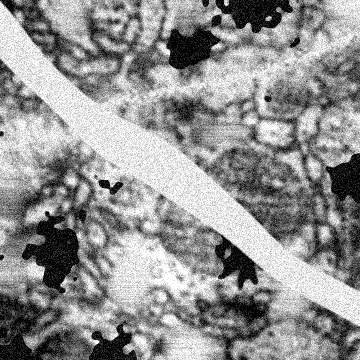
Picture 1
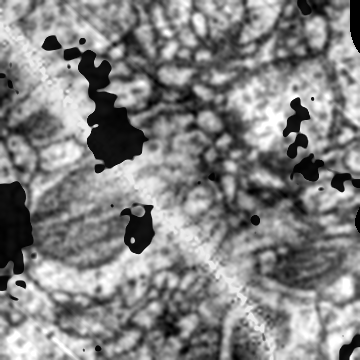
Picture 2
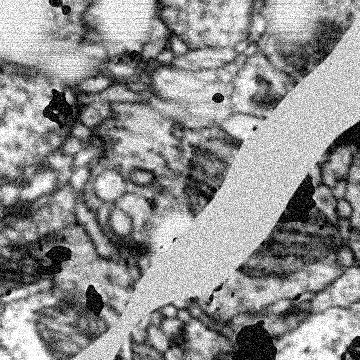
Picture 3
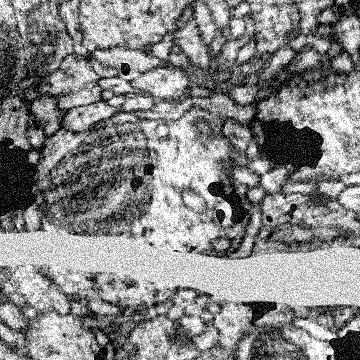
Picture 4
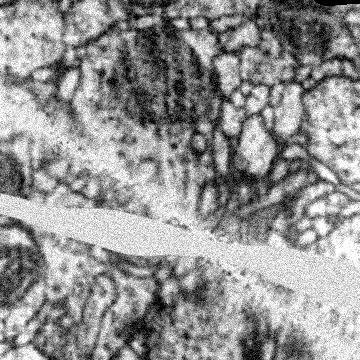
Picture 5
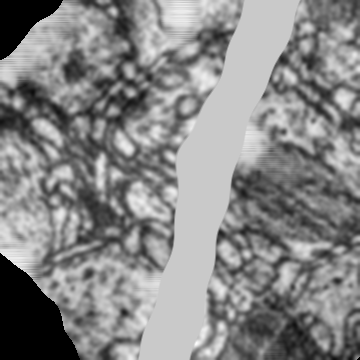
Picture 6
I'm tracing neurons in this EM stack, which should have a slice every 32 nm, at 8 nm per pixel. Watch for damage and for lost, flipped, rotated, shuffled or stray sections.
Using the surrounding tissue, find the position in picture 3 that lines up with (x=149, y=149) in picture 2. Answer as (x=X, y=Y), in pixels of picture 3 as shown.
(x=154, y=134)

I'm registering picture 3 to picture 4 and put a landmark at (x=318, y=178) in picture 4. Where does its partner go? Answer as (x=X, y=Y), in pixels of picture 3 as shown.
(x=21, y=179)

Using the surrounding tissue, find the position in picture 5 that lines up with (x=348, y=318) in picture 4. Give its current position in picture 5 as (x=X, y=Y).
(x=46, y=357)

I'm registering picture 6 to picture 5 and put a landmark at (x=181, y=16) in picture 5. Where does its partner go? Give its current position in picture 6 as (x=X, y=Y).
(x=346, y=251)

